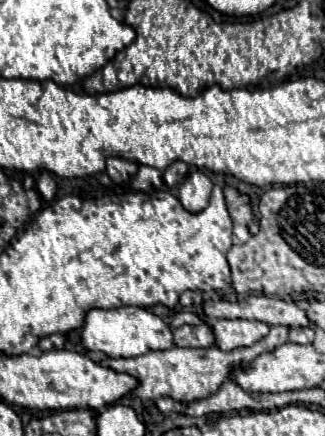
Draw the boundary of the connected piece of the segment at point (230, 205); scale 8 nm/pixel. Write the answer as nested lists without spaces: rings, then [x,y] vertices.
[[[225,185],[223,187],[225,193],[225,201],[227,201],[227,209],[229,215],[233,219],[233,243],[241,245],[245,243],[251,235],[249,235],[249,221],[253,219],[253,209],[251,209],[251,197],[239,193],[235,187]]]

